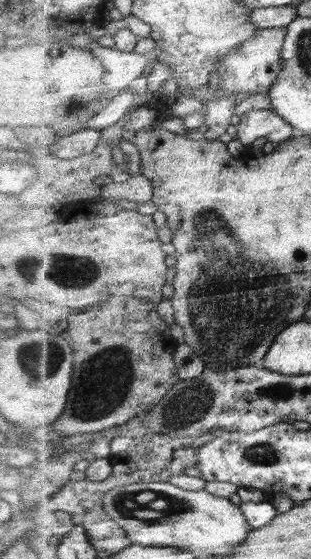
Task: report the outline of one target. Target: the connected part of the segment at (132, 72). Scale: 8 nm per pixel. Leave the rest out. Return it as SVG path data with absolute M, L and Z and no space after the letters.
M97 42L92 44L93 53L104 64L104 82L114 82L118 88L126 89L132 80L149 73L148 67L160 63L158 49L154 47L146 55L124 53L114 47L106 48Z

